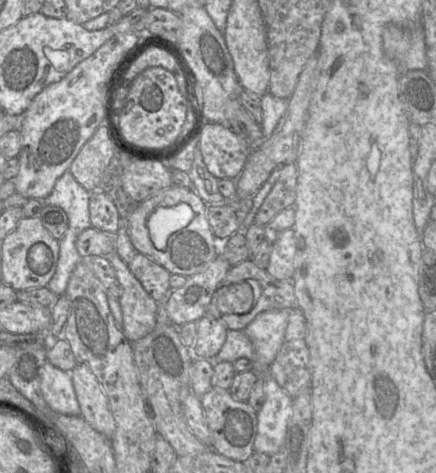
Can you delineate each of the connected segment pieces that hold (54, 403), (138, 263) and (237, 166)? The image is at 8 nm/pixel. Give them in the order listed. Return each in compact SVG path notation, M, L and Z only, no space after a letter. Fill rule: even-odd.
M46 361L42 369L41 392L48 406L64 415L81 416L71 373Z
M137 252L127 265L155 301L166 298L172 291L169 285L171 273L147 256Z
M204 123L200 125L195 138L198 136L198 148L208 171L217 179L236 180L252 151L249 143L228 127L218 123Z

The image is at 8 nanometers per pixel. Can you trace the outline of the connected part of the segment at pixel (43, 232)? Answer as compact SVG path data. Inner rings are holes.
M23 217L15 229L1 241L2 282L15 291L46 287L53 277L59 257L59 240L52 237L39 217Z

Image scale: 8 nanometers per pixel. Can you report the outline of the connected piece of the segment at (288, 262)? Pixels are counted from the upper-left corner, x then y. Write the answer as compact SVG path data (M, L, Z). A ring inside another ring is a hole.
M293 228L284 230L273 243L267 273L277 280L291 280L295 269L296 247Z

